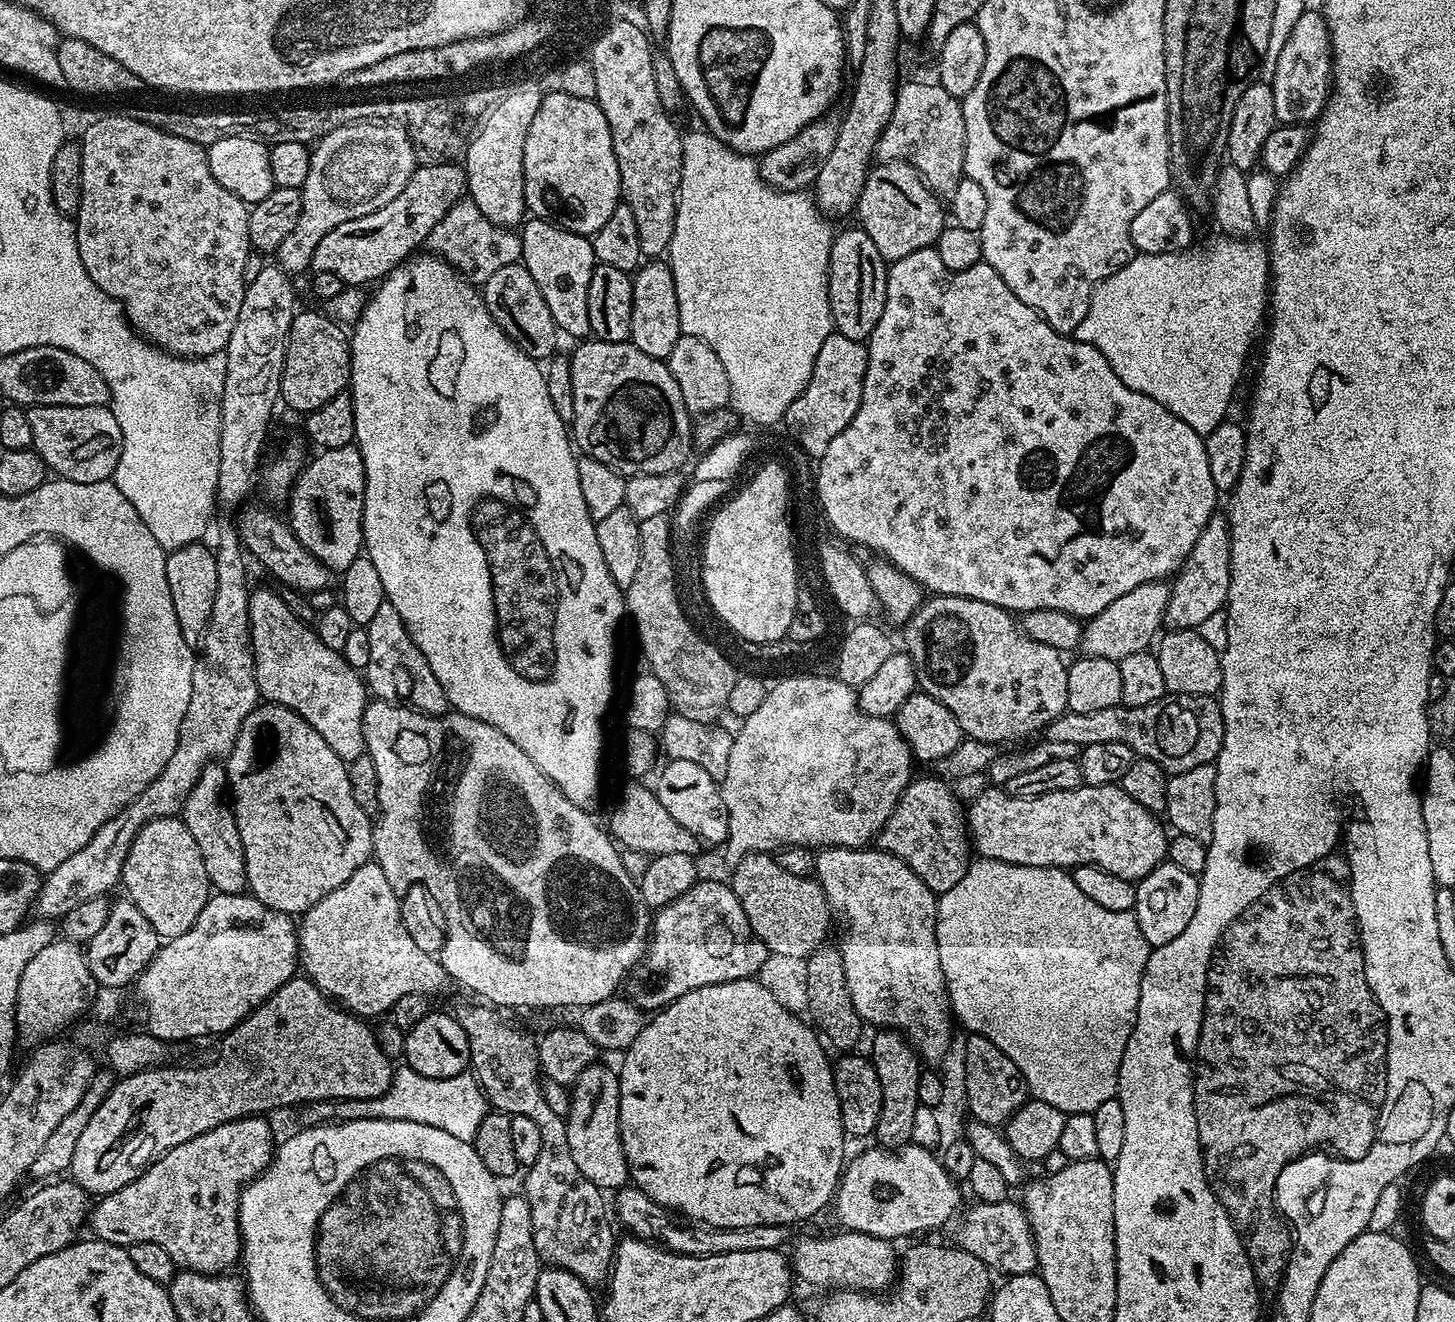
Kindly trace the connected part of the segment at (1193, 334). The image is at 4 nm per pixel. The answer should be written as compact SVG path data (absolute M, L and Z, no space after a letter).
M1216 234L1213 240L1206 241L1201 248L1193 246L1185 251L1171 252L1170 254L1133 255L1129 264L1122 266L1114 274L1110 274L1110 278L1106 278L1094 289L1090 310L1086 310L1086 318L1082 318L1082 322L1076 327L1074 336L1075 339L1086 342L1100 351L1106 358L1106 362L1110 362L1114 374L1118 374L1118 378L1122 378L1122 382L1126 386L1130 386L1130 390L1138 390L1138 394L1146 394L1150 398L1154 398L1154 402L1166 406L1166 410L1170 410L1170 414L1182 418L1182 422L1186 422L1186 426L1193 428L1199 436L1205 437L1210 434L1210 430L1214 430L1214 426L1225 423L1227 416L1224 415L1227 414L1228 407L1232 404L1236 383L1239 382L1240 375L1244 372L1244 363L1248 360L1248 351L1252 348L1256 327L1259 326L1260 319L1262 319L1261 324L1265 319L1266 309L1269 307L1269 291L1270 265L1267 251L1260 249L1259 252L1247 239Z

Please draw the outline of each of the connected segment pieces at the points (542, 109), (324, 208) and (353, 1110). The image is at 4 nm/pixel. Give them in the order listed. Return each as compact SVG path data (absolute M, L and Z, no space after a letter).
M559 90L550 91L538 106L534 122L530 122L530 134L526 134L524 151L524 207L533 217L559 222L563 228L591 237L610 219L610 214L622 202L618 158L614 158L614 146L610 138L610 126L606 114L595 100L574 98Z
M400 122L376 123L338 126L316 140L311 149L310 174L300 193L300 217L294 230L286 234L282 246L274 253L285 272L307 273L312 267L318 242L322 242L334 226L342 226L342 222L350 222L350 218L362 218L362 214L374 214L374 210L398 198L398 194L402 194L402 186L410 182L418 161L407 128Z
M402 1066L393 1073L392 1084L383 1095L374 1099L346 1099L343 1101L312 1101L299 1105L290 1118L294 1128L313 1128L318 1124L342 1120L394 1120L422 1122L437 1126L440 1130L453 1134L454 1138L471 1143L476 1137L482 1118L490 1110L487 1097L479 1080L470 1072L454 1078L426 1078L413 1068Z

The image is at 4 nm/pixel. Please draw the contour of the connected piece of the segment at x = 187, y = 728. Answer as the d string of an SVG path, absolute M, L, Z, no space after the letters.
M228 520L220 524L220 541L214 544L216 553L216 565L218 566L218 590L214 590L214 606L210 610L208 629L203 634L202 643L198 648L196 665L193 668L193 694L190 704L186 709L185 717L182 718L180 741L177 749L170 755L165 768L152 782L146 786L144 792L135 800L125 805L124 809L112 820L103 824L95 834L78 850L78 854L70 854L62 866L58 866L53 872L43 877L40 892L36 896L34 912L37 917L56 920L70 914L74 906L81 902L90 902L90 898L108 896L111 888L121 883L124 874L124 863L126 854L142 826L147 820L157 820L163 816L177 815L183 809L190 790L194 790L194 782L202 774L206 765L227 757L232 747L236 744L238 734L242 730L242 722L261 703L260 687L256 681L256 663L252 653L252 631L250 630L250 610L248 609L248 564L245 549L237 525Z

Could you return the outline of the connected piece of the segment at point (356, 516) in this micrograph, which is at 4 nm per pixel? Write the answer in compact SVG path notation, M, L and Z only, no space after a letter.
M355 443L325 448L316 455L320 456L301 467L292 485L286 520L298 542L302 542L318 562L340 574L350 566L350 562L354 562L354 558L362 555L366 470Z

